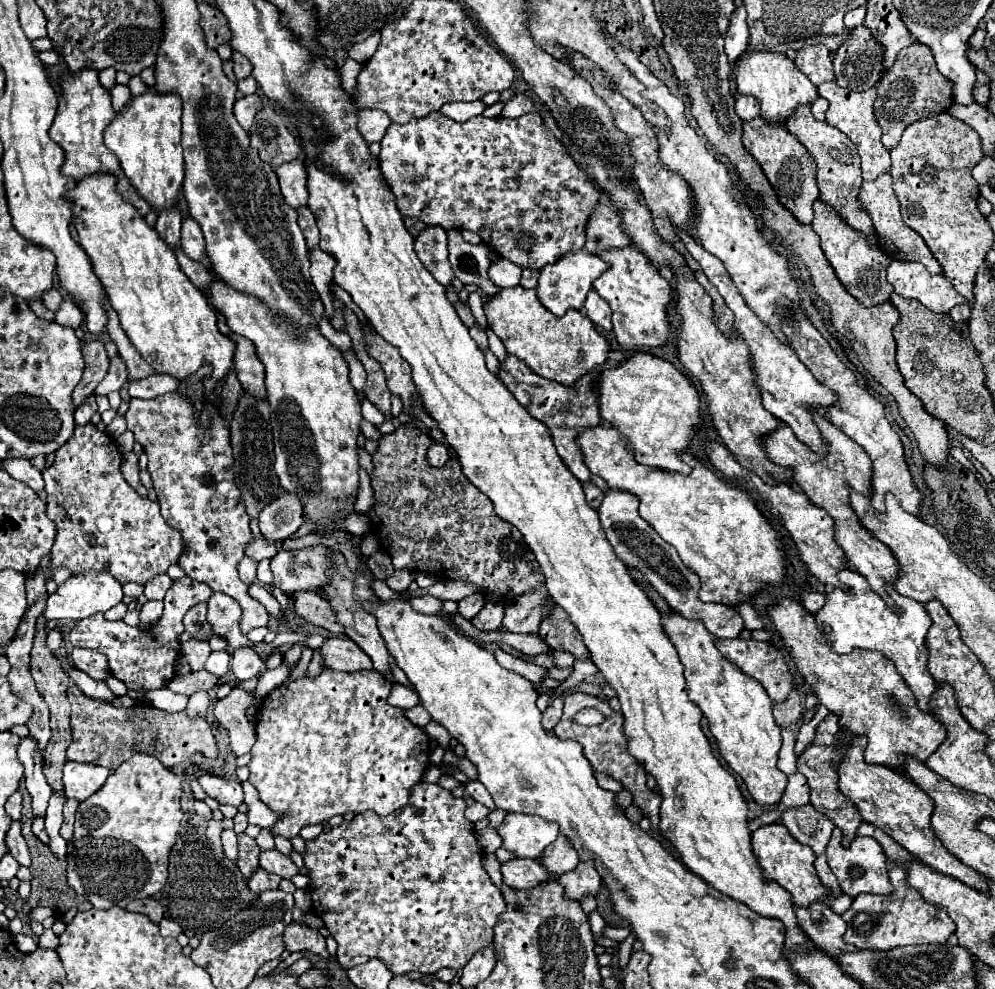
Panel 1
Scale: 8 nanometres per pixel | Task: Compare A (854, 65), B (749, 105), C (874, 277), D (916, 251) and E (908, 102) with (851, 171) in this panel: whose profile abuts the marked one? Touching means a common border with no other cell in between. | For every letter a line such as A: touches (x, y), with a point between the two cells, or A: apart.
A: apart
B: apart
C: touches (848, 222)
D: touches (867, 214)
E: apart

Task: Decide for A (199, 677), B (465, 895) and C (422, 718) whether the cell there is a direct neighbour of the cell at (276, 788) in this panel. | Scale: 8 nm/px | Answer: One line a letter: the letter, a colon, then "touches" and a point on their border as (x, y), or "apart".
A: apart
B: touches (393, 809)
C: touches (410, 720)

